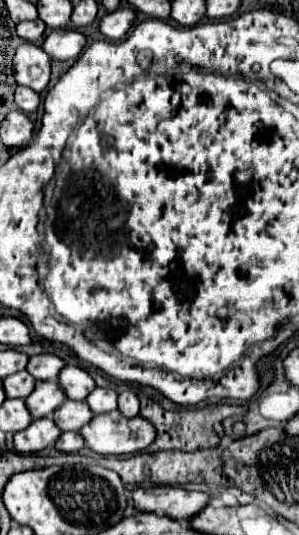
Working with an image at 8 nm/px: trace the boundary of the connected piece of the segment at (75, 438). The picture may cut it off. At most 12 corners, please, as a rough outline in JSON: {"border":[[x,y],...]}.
{"border":[[61,433],[55,449],[77,453],[85,441],[79,433]]}

